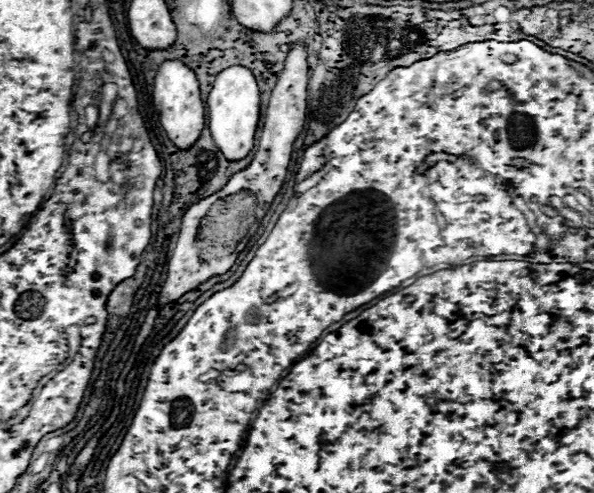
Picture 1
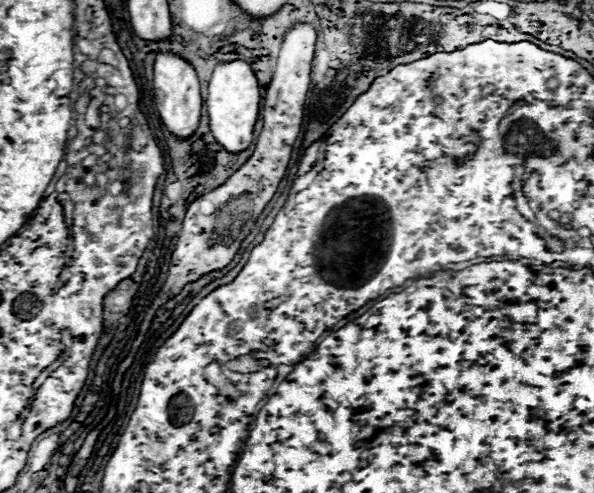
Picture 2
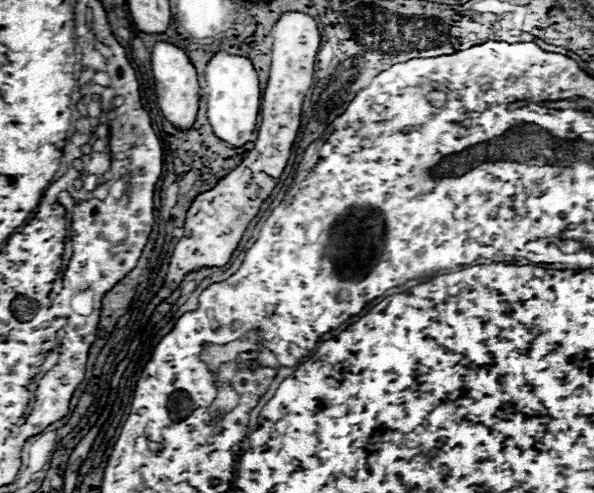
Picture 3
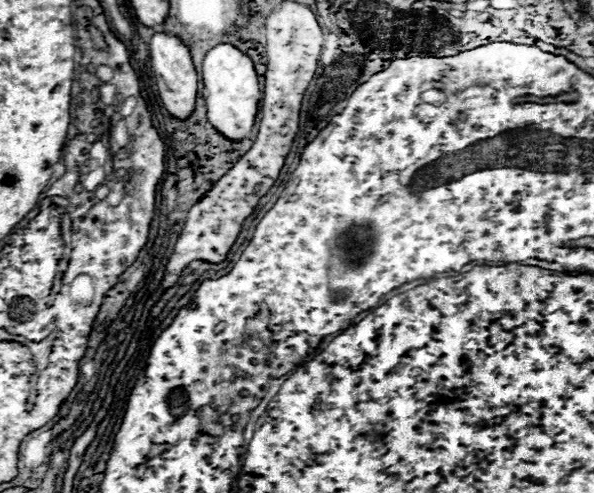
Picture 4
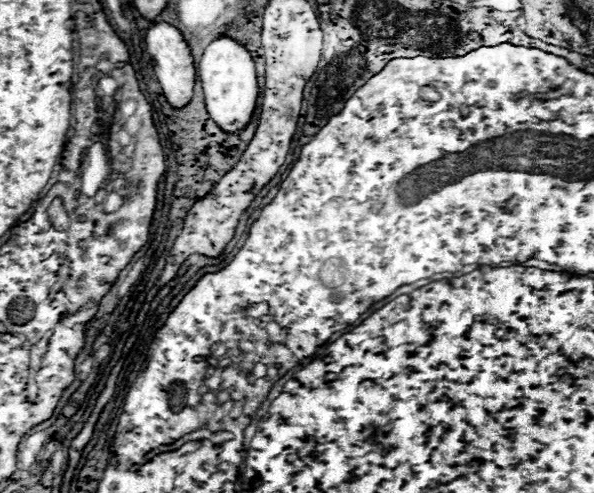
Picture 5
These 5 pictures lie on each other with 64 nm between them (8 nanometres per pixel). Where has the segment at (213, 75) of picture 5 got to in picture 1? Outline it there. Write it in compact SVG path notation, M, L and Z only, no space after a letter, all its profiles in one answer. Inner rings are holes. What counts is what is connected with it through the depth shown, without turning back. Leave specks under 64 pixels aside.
M238 64L220 70L206 98L206 112L208 112L208 128L220 152L224 152L228 160L244 158L254 146L254 132L260 118L260 90L254 74Z

